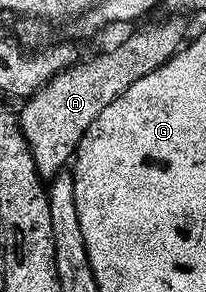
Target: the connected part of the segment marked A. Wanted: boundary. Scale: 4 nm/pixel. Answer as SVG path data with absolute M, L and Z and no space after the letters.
M164 17L161 23L147 23L143 24L145 27L141 31L136 31L129 39L122 40L113 51L108 51L105 55L96 55L89 63L80 61L67 67L61 75L54 76L38 94L27 100L21 106L24 108L19 108L20 128L34 153L38 173L45 181L51 181L56 176L65 174L67 167L64 166L67 163L69 166L75 160L76 150L80 148L80 143L84 139L84 134L90 129L90 125L94 125L94 121L98 121L98 117L102 117L102 113L110 109L110 105L114 105L119 95L126 93L130 85L142 81L142 77L150 77L154 69L162 69L162 65L171 61L185 46L184 34L187 33L188 27L184 24L187 22L183 18Z

